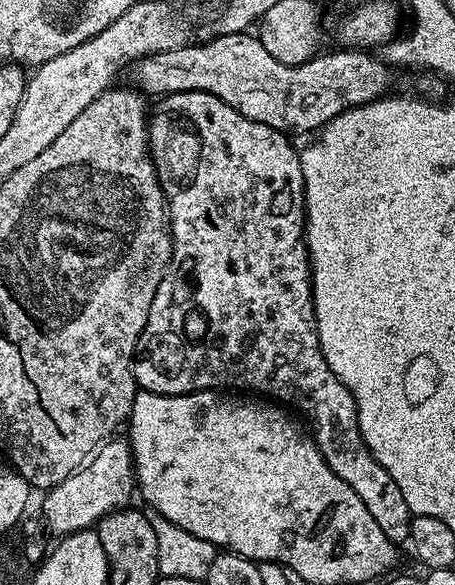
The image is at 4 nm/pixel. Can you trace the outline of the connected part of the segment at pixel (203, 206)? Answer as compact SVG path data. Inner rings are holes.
M200 90L160 97L150 111L147 134L153 134L152 118L161 116L161 108L187 108L191 102L189 96L201 96L201 112L205 104L207 112L211 112L203 116L203 120L209 120L215 132L207 148L215 150L217 158L205 162L207 172L205 168L201 170L201 178L197 178L187 194L167 203L171 228L169 276L163 277L153 296L149 320L135 349L135 385L149 394L196 394L199 390L254 392L286 404L292 411L300 410L311 421L310 433L329 468L361 496L365 508L369 508L369 516L381 524L381 532L385 532L391 542L406 543L411 537L413 515L409 504L405 504L405 495L397 488L397 480L393 480L369 452L359 431L359 409L353 396L349 388L339 382L321 352L315 297L311 291L307 201L303 195L300 151L291 147L292 139L288 135L269 128L269 124L257 124L257 120L241 116L241 112L229 108L229 104L217 96Z

